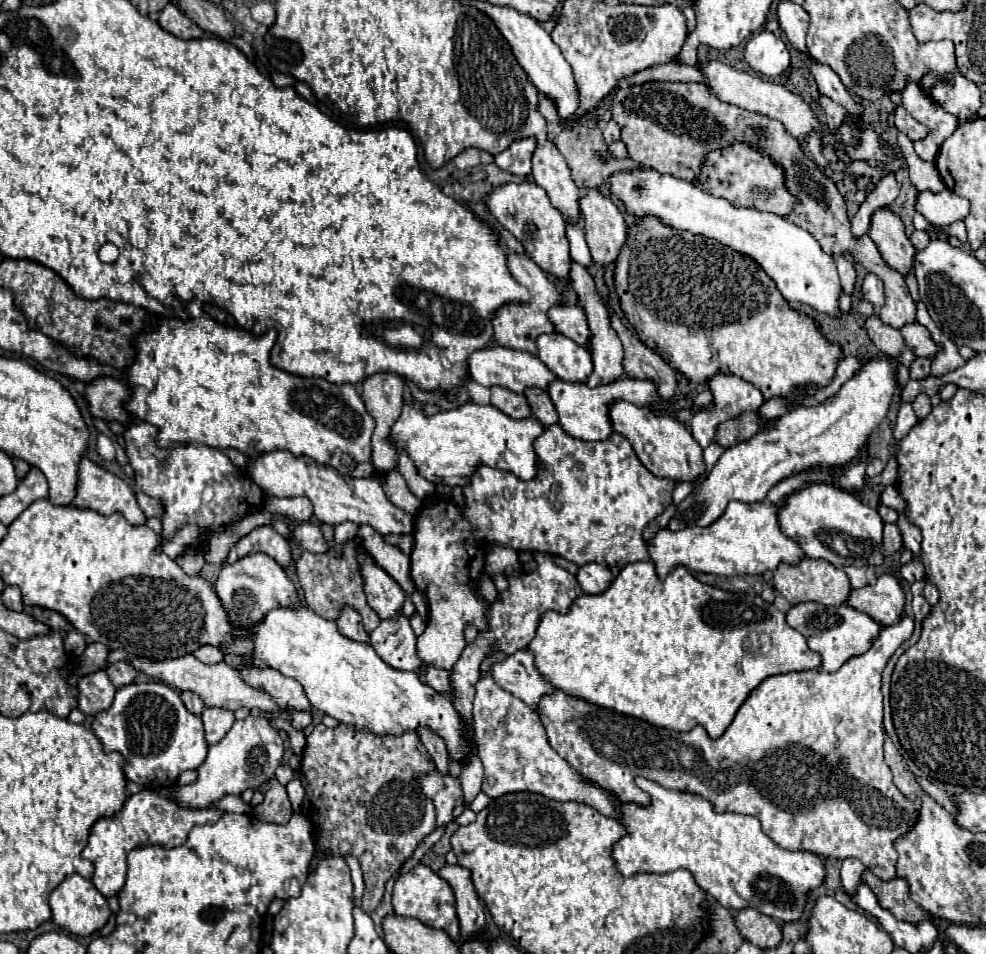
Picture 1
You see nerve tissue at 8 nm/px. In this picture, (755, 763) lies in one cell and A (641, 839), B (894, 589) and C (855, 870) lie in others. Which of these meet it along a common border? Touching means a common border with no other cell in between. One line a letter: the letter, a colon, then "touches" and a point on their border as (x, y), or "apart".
A: touches (715, 809)
B: touches (894, 623)
C: touches (857, 859)

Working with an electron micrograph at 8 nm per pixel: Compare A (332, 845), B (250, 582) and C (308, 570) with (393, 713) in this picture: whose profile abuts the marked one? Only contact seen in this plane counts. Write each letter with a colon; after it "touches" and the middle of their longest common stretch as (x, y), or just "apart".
A: touches (376, 733)
B: touches (272, 609)
C: touches (319, 614)

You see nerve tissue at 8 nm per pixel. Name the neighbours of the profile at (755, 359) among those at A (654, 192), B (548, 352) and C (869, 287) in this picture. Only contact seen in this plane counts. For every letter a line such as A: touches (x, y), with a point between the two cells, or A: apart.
A: touches (727, 247)
B: apart
C: apart

